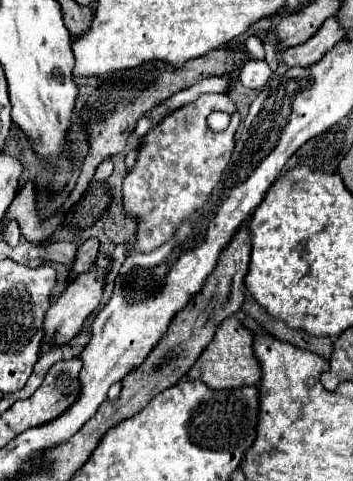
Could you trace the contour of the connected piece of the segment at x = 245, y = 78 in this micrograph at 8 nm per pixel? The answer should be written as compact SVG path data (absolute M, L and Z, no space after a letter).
M249 58L239 72L239 80L245 88L263 88L269 76L271 76L269 64L265 60L255 60L255 58Z

